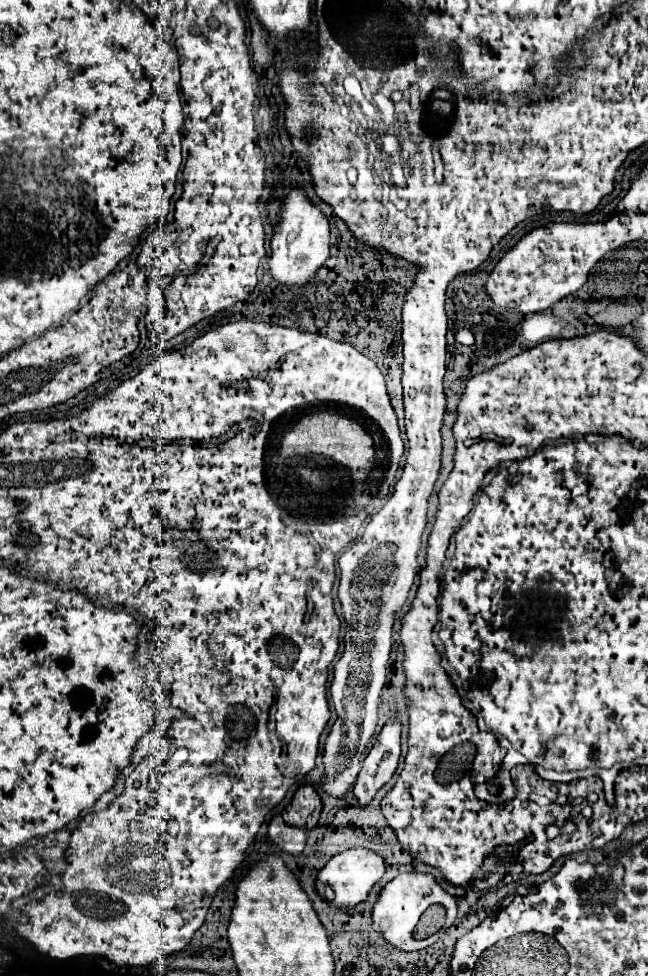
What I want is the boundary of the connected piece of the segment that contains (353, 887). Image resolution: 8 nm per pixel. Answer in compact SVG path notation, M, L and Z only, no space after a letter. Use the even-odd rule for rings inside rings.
M351 848L347 852L335 854L323 870L319 870L317 878L315 878L315 890L317 894L321 892L321 884L329 886L333 890L333 900L331 904L335 908L347 908L347 906L355 906L359 902L363 902L369 894L369 890L375 886L375 882L381 880L381 876L385 874L385 860L375 854L373 850L367 848Z

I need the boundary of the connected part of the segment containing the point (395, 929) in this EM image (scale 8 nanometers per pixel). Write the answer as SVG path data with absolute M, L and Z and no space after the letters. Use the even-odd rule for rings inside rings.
M409 872L409 874L399 874L397 878L393 878L391 882L387 882L383 886L383 890L379 892L373 910L371 910L371 926L375 932L379 932L383 936L385 942L393 944L397 950L401 952L415 952L415 950L423 950L431 944L435 944L439 940L439 936L453 924L457 916L457 902L455 896L449 896L431 874L417 874L417 872ZM433 904L441 904L443 908L447 908L447 926L443 926L437 934L425 938L425 940L415 940L413 938L413 930L421 918L421 914L433 906Z

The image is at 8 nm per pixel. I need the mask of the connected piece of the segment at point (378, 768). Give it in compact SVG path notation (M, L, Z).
M389 722L373 742L371 752L363 760L363 768L353 786L353 796L361 808L365 808L375 794L393 778L401 756L401 726Z

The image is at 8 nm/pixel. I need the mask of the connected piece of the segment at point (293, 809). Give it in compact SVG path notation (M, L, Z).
M303 784L281 816L289 826L311 830L313 826L317 826L319 812L321 812L321 798L317 794L317 788L311 784Z

